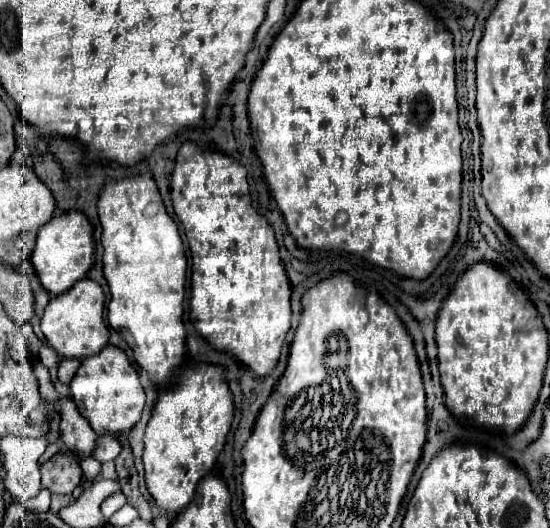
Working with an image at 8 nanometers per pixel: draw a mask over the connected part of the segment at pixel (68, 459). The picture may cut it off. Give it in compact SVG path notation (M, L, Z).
M55 455L43 467L43 487L57 495L71 495L73 489L81 483L79 461L71 455Z

